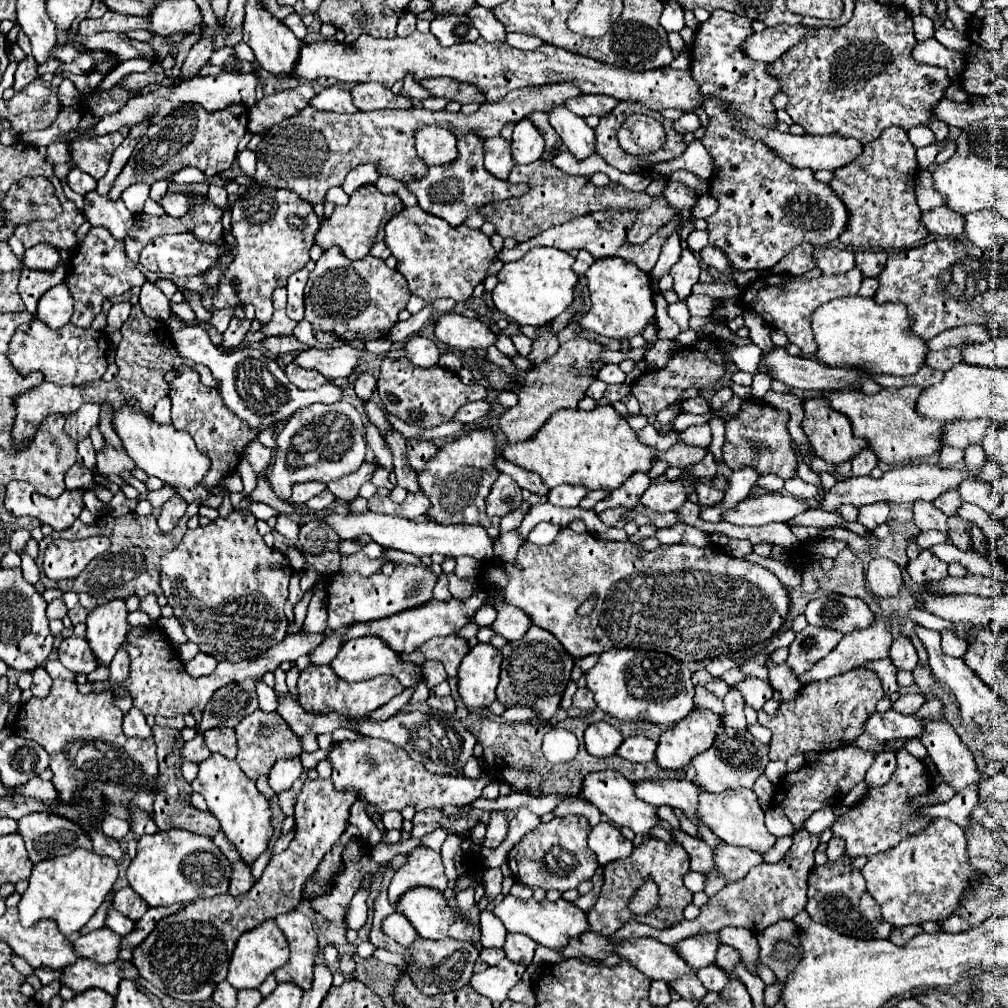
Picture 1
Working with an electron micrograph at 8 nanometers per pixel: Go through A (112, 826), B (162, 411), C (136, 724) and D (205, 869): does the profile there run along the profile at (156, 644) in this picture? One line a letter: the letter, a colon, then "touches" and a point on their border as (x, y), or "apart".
A: apart
B: apart
C: touches (140, 710)
D: apart

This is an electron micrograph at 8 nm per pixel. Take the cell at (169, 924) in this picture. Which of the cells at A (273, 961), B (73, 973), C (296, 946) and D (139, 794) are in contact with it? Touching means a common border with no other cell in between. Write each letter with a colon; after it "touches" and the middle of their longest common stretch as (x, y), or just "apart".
A: touches (237, 941)
B: touches (136, 968)
C: touches (285, 913)
D: apart

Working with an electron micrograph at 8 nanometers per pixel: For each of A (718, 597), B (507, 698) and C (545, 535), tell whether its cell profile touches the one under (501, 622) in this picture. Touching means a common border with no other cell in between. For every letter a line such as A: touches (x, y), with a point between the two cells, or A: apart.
A: touches (515, 607)
B: touches (522, 634)
C: apart

